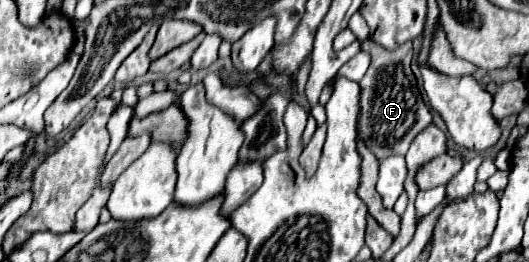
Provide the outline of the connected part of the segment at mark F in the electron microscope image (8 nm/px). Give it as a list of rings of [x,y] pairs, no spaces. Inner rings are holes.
[[[364,39],[360,41],[360,51],[366,51],[372,57],[368,71],[360,81],[362,141],[366,141],[366,145],[378,159],[394,153],[406,155],[406,149],[416,139],[416,135],[422,133],[432,123],[432,115],[422,101],[416,77],[410,69],[412,43],[404,43],[398,49],[390,51],[370,39]]]

